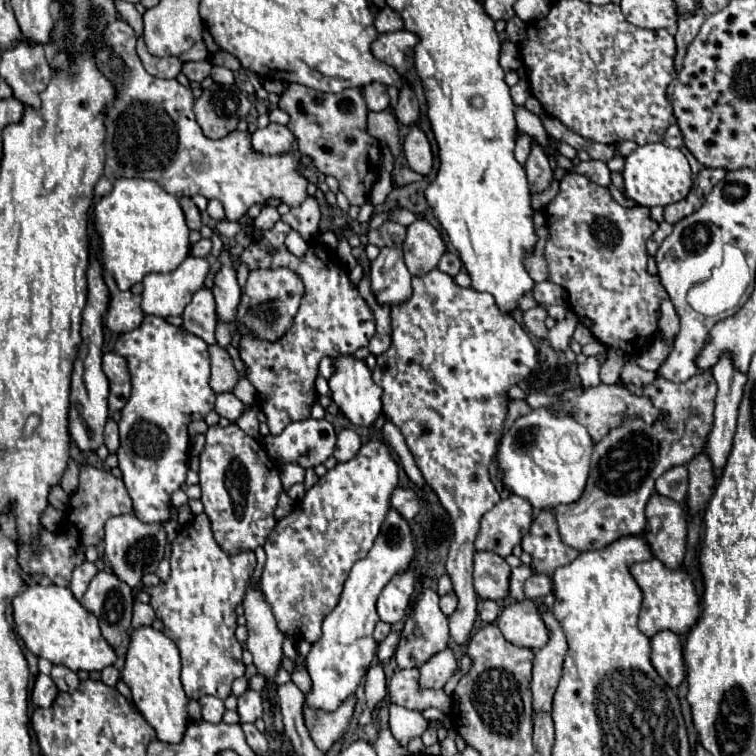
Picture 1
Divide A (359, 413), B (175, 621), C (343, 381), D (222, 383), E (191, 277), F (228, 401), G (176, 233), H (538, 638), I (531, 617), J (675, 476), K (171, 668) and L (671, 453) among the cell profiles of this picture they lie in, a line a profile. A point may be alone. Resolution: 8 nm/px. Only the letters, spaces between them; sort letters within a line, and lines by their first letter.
A C
B
D
E
F
G
H I
J
K
L

